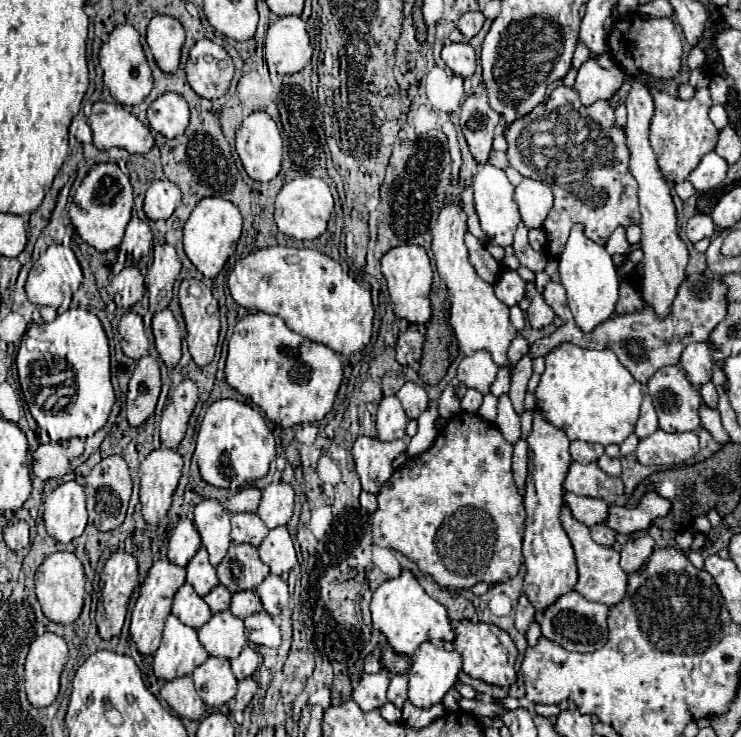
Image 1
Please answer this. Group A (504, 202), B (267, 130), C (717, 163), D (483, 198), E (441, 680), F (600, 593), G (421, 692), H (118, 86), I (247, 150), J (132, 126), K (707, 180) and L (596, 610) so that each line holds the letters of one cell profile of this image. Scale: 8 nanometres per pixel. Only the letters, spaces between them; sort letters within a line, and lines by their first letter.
A D
B I
C K
E G
F
H
J
L

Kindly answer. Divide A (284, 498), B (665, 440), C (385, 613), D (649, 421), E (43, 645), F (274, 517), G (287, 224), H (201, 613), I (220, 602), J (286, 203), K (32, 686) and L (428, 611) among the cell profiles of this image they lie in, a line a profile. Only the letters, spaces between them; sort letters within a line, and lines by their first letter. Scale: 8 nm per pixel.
A F
B
C L
D
E K
G J
H
I

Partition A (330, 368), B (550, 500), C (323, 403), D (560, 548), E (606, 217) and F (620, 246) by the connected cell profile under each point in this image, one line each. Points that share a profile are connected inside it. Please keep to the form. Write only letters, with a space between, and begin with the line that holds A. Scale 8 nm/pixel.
A C
B D
E
F

